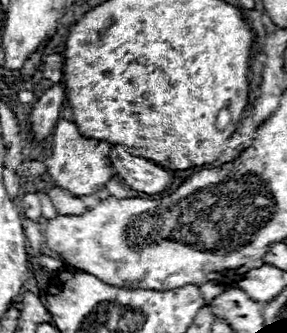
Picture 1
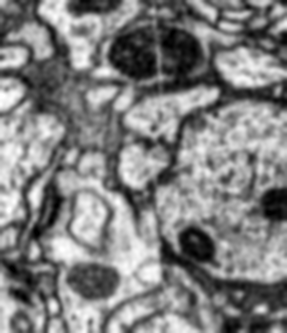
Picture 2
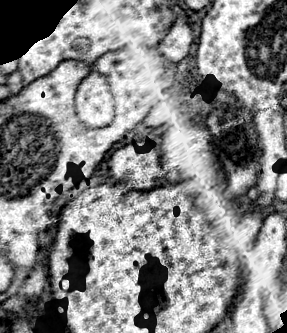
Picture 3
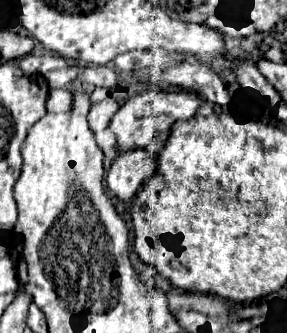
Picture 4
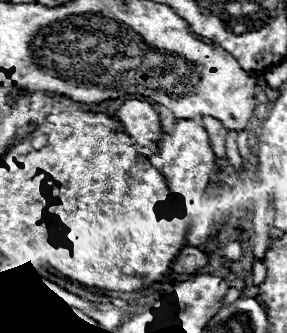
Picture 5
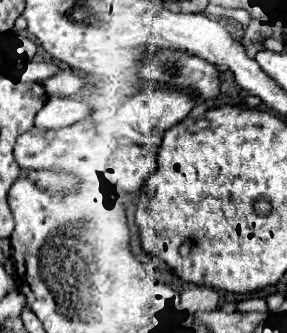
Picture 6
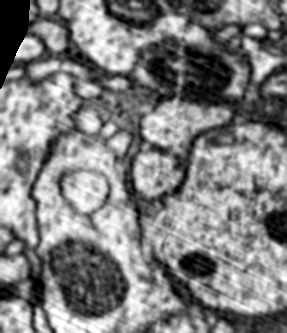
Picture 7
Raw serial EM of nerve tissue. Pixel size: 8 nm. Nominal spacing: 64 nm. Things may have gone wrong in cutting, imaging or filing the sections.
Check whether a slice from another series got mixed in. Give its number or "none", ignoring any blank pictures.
none

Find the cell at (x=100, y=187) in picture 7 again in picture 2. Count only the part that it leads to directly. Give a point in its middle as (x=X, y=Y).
(x=91, y=215)

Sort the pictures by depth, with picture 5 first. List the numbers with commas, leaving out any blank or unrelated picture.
5, 1, 4, 6, 3, 7, 2

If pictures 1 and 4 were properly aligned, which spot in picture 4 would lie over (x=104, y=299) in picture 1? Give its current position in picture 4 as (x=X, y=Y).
(x=19, y=120)

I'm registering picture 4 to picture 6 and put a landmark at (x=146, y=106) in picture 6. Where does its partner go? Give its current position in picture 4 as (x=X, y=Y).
(x=150, y=105)

